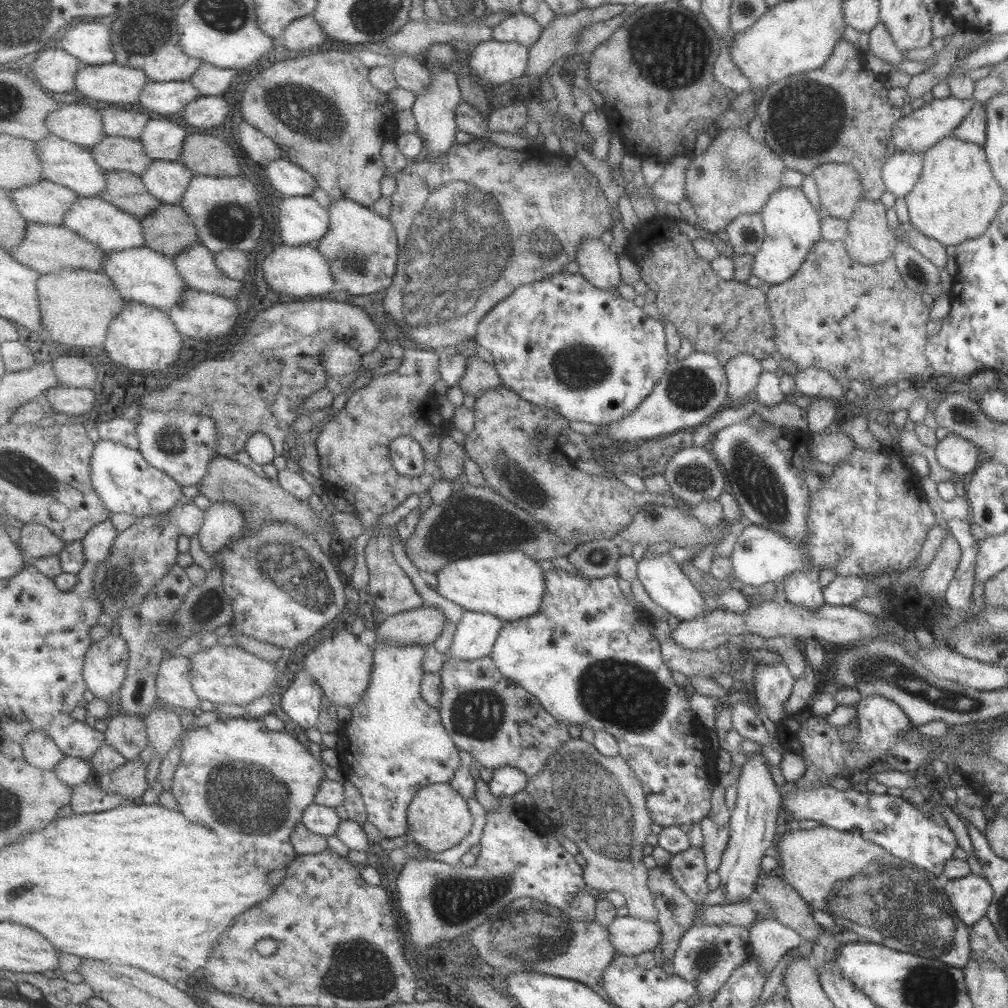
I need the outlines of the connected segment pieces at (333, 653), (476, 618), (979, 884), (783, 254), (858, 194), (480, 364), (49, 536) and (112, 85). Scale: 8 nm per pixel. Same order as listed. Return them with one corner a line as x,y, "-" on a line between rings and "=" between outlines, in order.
341,630
332,638
324,639
315,650
306,655
302,665
324,687
326,699
337,706
353,707
367,694
375,672
376,648
360,640
358,634
=
464,610
463,618
457,626
455,640
446,652
448,662
458,660
480,660
491,656
496,649
504,625
504,618
488,612
=
974,870
968,876
955,879
940,874
938,883
945,888
956,915
964,924
971,927
986,916
993,899
993,888
981,872
=
784,187
772,192
770,200
761,210
765,240
756,252
753,275
764,280
767,286
788,280
800,268
806,255
812,251
816,242
821,240
822,216
810,203
801,187
=
826,163
811,175
817,184
825,215
850,220
858,201
863,198
860,176
850,164
=
477,355
469,357
469,369
460,385
466,394
470,393
480,398
487,390
501,385
503,379
495,362
488,362
=
25,523
19,542
31,561
60,555
68,546
67,540
60,538
55,530
42,523
=
118,61
100,66
83,65
77,78
77,92
104,102
137,107
151,81
144,69
132,68

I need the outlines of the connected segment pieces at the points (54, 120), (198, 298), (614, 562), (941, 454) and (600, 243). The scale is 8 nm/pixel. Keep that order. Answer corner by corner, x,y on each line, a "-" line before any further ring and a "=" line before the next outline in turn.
86,104
62,106
48,117
48,128
64,140
94,148
107,138
102,108
92,108
=
191,288
183,302
175,306
170,314
176,321
180,332
183,332
186,338
190,338
190,340
192,338
202,338
202,340
212,338
214,340
214,338
226,336
226,334
230,334
234,330
234,326
240,320
242,310
240,310
238,302
232,298
=
612,539
584,541
568,556
583,577
598,579
617,575
619,546
=
949,432
938,441
935,453
944,468
963,477
977,469
980,450
971,440
=
588,240
580,245
579,272
596,288
617,290
622,280
620,255
612,251
612,244
604,244
604,240

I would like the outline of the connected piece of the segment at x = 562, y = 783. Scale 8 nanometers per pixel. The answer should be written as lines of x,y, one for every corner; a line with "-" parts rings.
581,737
574,738
552,757
542,774
530,779
527,792
535,806
554,821
558,831
578,844
579,854
586,859
584,880
587,887
605,892
618,890
625,896
628,916
657,922
659,912
647,885
648,869
642,864
642,846
647,843
646,836
651,834
650,825
654,822
646,808
642,781
631,765
623,757
604,756
594,744
588,744

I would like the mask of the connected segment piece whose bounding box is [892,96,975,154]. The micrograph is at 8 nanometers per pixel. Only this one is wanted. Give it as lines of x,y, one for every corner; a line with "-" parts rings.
948,96
944,99
928,98
922,108
904,116
892,127
892,144
896,146
898,151
914,151
916,154
923,154
924,151
928,151
932,145
944,138
953,137
953,132
958,129
964,118
972,111
974,104
973,100
960,100
954,96

